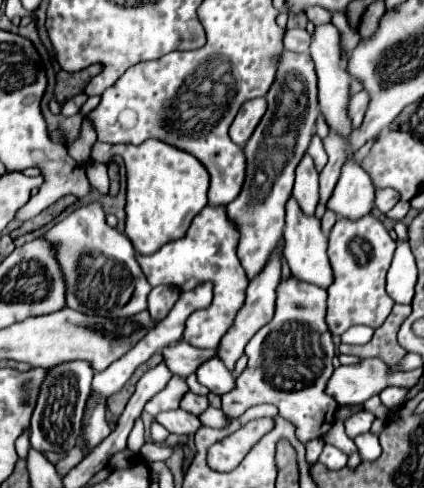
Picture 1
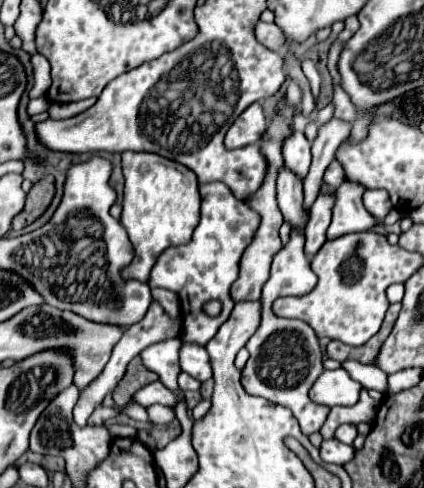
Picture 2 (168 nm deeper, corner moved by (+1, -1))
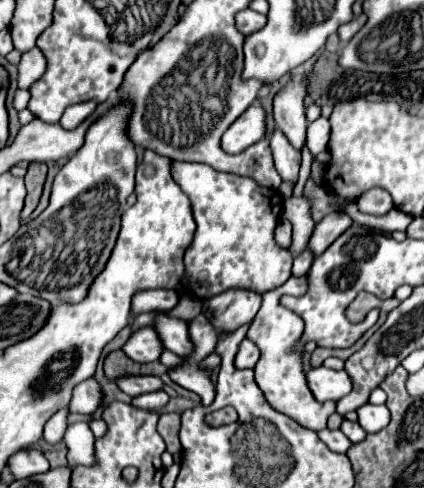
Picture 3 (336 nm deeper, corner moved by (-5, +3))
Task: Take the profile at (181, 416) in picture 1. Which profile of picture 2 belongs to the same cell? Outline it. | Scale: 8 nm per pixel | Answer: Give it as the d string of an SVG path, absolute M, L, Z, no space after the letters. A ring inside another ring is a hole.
M152 404L152 406L146 408L146 412L148 412L148 418L154 424L158 424L158 426L166 426L166 424L170 424L174 420L174 410L170 406L156 406L156 404Z

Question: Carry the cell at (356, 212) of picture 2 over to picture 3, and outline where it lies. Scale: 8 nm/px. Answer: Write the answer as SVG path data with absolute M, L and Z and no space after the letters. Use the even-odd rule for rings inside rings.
M332 212L332 214L324 216L322 222L316 224L314 234L308 242L308 248L312 248L314 256L320 256L352 224L354 224L354 220L346 212Z

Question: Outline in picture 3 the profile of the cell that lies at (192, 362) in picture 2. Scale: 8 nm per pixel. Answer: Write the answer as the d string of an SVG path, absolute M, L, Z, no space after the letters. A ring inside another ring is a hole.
M160 314L156 318L156 332L160 340L164 340L164 348L178 354L180 358L186 358L192 354L192 340L188 334L188 324L178 318L168 318Z

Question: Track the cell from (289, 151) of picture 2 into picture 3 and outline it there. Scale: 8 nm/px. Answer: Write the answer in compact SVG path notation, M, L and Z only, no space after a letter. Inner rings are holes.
M294 76L294 80L274 98L274 120L296 150L306 146L306 116L304 116L304 96L306 84L304 76Z

